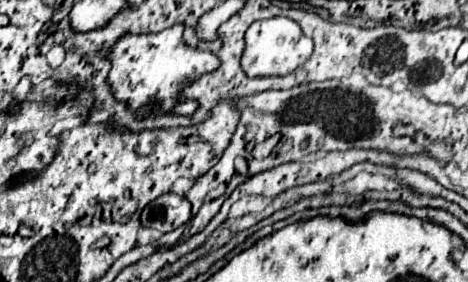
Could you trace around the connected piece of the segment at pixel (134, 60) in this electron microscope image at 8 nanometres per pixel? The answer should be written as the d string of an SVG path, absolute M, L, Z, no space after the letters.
M172 26L148 36L128 34L116 42L110 58L112 70L108 74L108 82L116 100L128 102L132 108L144 106L148 104L148 100L158 100L164 112L176 114L192 114L196 108L196 102L180 98L180 88L184 80L192 82L194 78L220 66L220 60L212 52L198 52L182 44L182 26Z

